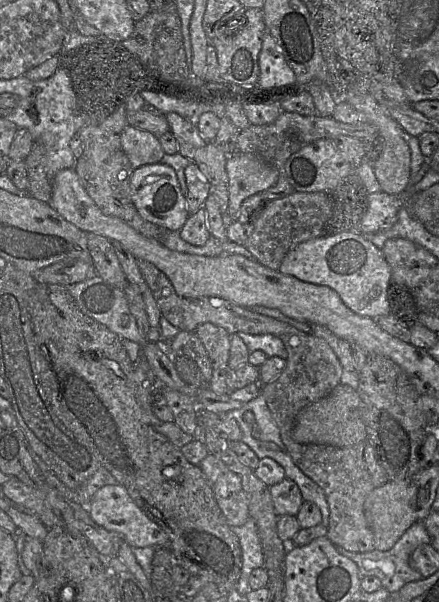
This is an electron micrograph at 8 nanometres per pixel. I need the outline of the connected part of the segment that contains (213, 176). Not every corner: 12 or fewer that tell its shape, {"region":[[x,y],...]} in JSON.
{"region":[[214,141],[193,162],[212,187],[228,186],[227,154]]}

